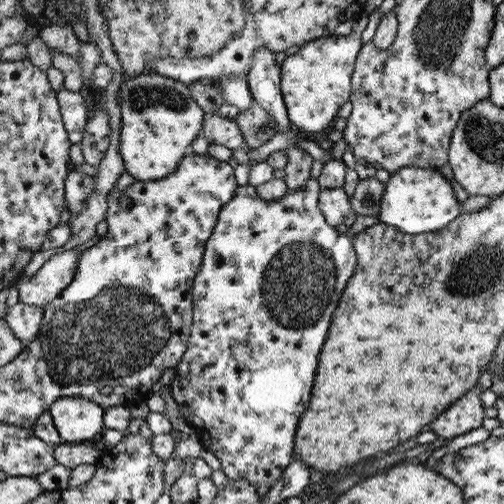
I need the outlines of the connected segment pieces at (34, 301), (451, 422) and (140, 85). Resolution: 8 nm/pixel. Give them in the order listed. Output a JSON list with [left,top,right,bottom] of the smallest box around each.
[[15,249,80,308],[429,390,485,440],[119,72,206,181]]

